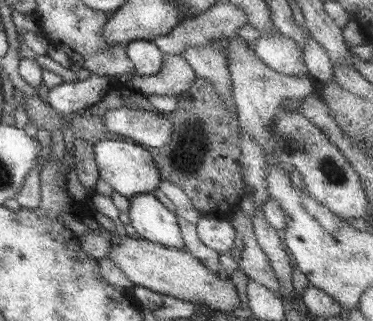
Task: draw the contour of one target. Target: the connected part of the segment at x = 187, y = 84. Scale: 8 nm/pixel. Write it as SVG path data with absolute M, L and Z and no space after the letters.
M166 54L159 74L134 76L126 86L143 95L178 97L194 85L195 72L182 55Z

